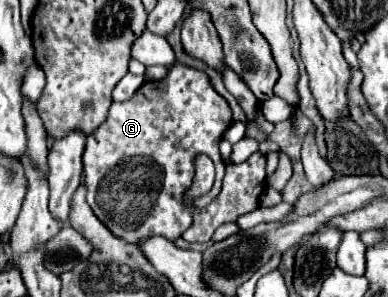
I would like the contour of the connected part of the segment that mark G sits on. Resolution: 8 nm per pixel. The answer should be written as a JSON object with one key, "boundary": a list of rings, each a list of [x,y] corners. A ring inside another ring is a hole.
{"boundary":[[[182,64],[170,66],[170,72],[164,80],[146,82],[128,102],[114,102],[110,106],[106,122],[86,138],[84,150],[84,184],[88,188],[86,202],[106,228],[110,228],[114,236],[126,240],[128,244],[140,244],[140,240],[146,240],[148,236],[164,236],[174,242],[192,224],[192,208],[208,206],[220,192],[226,166],[218,152],[218,144],[230,124],[232,124],[230,106],[212,88],[204,72]],[[198,154],[206,154],[216,164],[216,182],[210,192],[194,198],[192,206],[188,206],[184,202],[184,194],[192,186],[194,158]]]}

